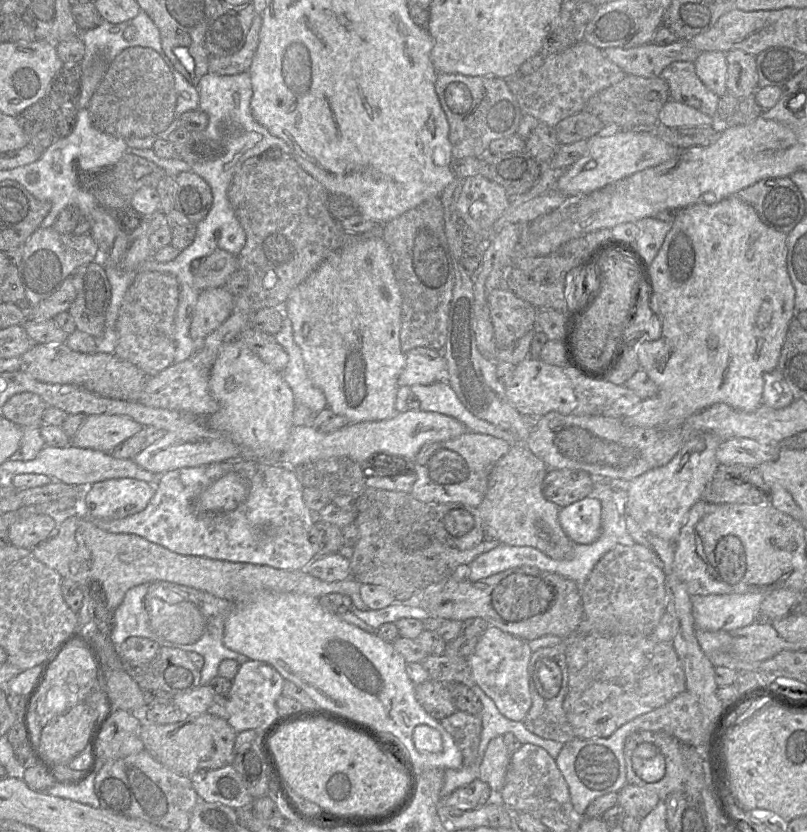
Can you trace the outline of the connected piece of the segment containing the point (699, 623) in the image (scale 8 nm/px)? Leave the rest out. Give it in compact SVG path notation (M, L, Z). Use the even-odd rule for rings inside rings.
M760 593L693 596L692 613L695 629L730 632L748 626L759 619L760 605L764 597Z

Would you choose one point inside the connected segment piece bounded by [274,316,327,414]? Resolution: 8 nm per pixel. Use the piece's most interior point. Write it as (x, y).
(305, 392)

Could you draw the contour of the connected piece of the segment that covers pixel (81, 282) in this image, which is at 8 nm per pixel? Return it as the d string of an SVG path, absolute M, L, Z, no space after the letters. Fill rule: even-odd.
M91 262L72 273L77 296L68 312L76 328L95 339L104 334L112 298L111 284L104 269L103 265Z

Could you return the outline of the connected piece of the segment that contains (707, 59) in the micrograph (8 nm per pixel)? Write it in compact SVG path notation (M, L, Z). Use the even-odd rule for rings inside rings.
M703 51L694 61L697 76L717 96L726 92L727 62L722 51Z

